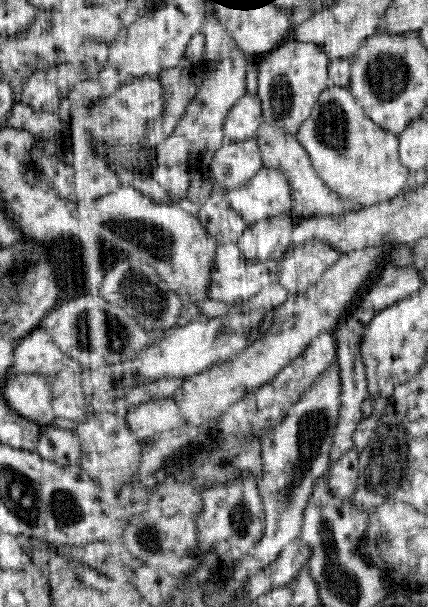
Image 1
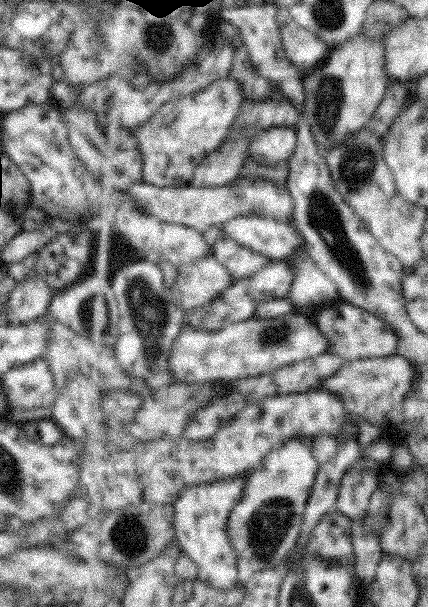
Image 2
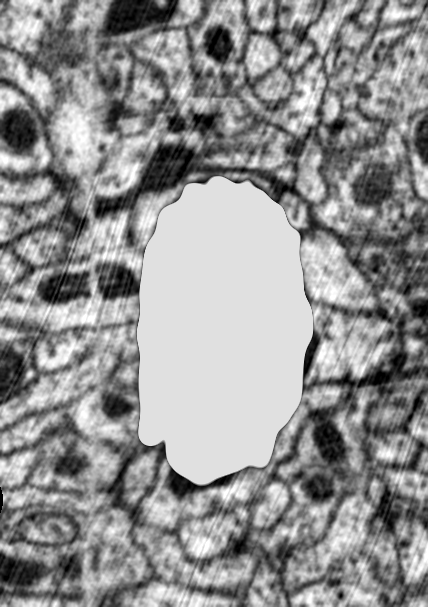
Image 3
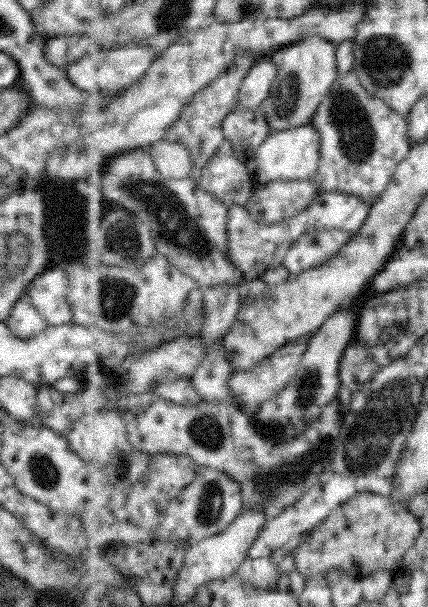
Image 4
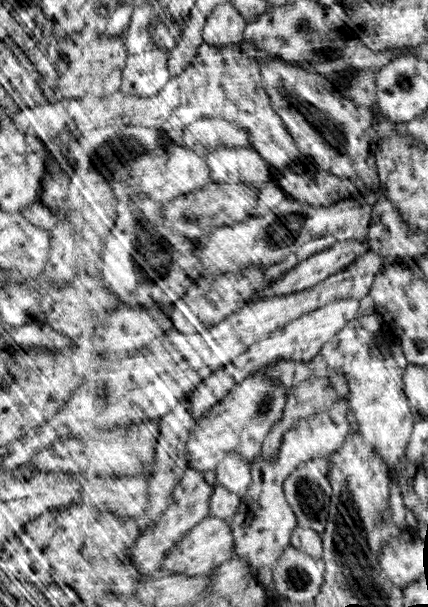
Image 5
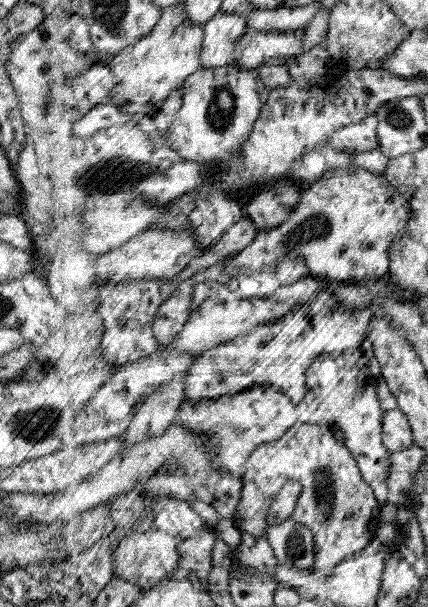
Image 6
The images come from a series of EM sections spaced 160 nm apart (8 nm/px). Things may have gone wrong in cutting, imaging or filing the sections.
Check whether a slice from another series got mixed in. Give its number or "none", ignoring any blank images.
none

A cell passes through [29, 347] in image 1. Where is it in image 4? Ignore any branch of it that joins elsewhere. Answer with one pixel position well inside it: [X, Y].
[48, 292]

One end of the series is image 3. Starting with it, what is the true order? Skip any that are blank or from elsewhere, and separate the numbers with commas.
3, 6, 5, 2, 1, 4

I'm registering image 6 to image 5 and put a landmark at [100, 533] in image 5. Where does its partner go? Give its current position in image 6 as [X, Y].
[82, 547]

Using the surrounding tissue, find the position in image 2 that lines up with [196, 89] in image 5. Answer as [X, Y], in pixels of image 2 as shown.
[232, 199]

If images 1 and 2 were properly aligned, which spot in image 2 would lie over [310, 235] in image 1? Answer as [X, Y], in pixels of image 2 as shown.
[324, 277]

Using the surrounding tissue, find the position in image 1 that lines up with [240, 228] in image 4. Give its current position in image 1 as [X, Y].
[239, 258]

